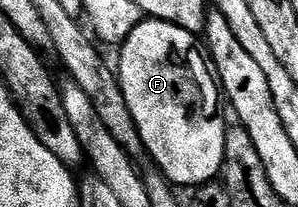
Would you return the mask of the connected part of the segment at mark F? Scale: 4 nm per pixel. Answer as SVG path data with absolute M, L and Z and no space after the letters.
M144 19L132 31L132 35L128 35L128 39L122 42L118 57L118 65L116 61L116 72L118 82L124 91L124 99L128 103L128 111L132 111L132 119L138 128L138 134L142 139L142 148L148 154L154 156L157 168L164 174L170 184L174 187L182 187L186 181L191 181L194 187L201 187L207 183L213 182L215 178L222 172L222 160L224 159L224 139L228 128L227 122L222 122L222 117L218 114L218 97L220 101L220 85L216 80L215 74L212 72L211 62L208 60L207 54L198 50L199 38L195 34L184 31L184 27L176 27L167 21L155 21L153 19Z

